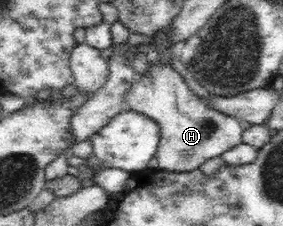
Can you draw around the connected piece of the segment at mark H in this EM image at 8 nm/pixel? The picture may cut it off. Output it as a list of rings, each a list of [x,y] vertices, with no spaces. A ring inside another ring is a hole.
[[[167,64],[151,65],[151,73],[133,82],[124,95],[125,107],[154,119],[160,127],[160,142],[156,153],[159,169],[169,173],[191,173],[206,161],[222,157],[241,143],[243,127],[239,120],[209,108],[197,98],[177,71]]]

